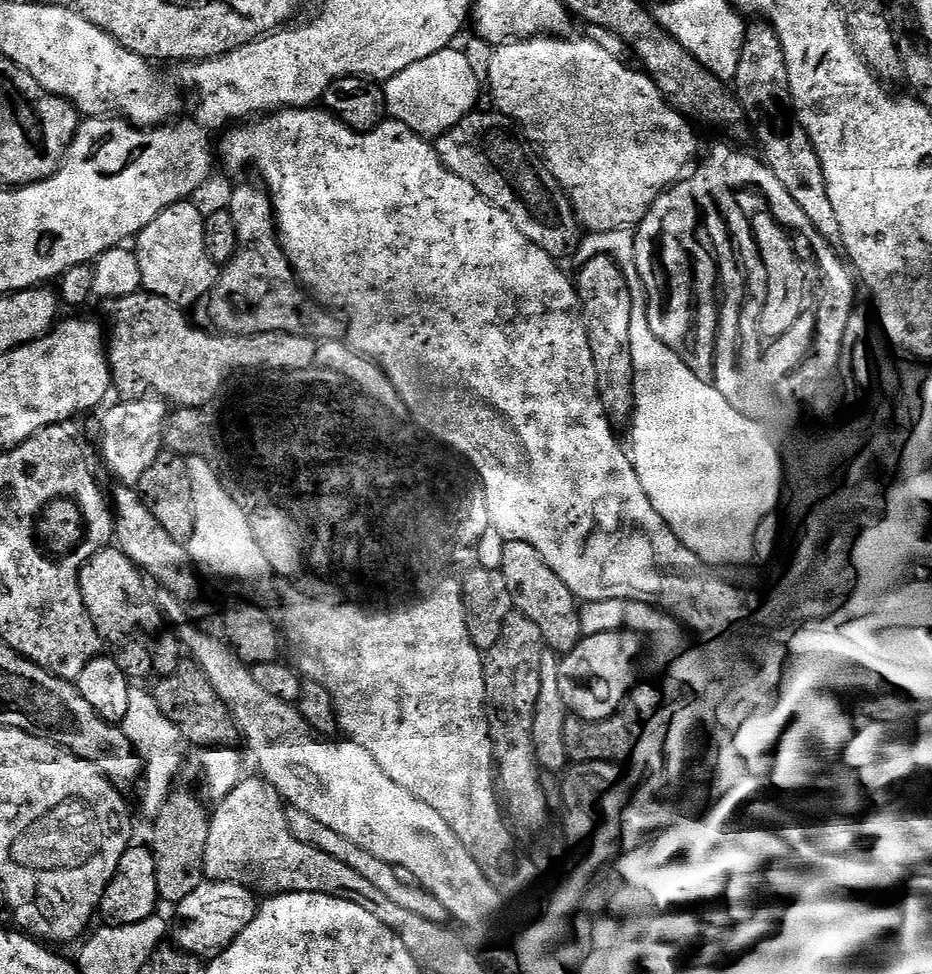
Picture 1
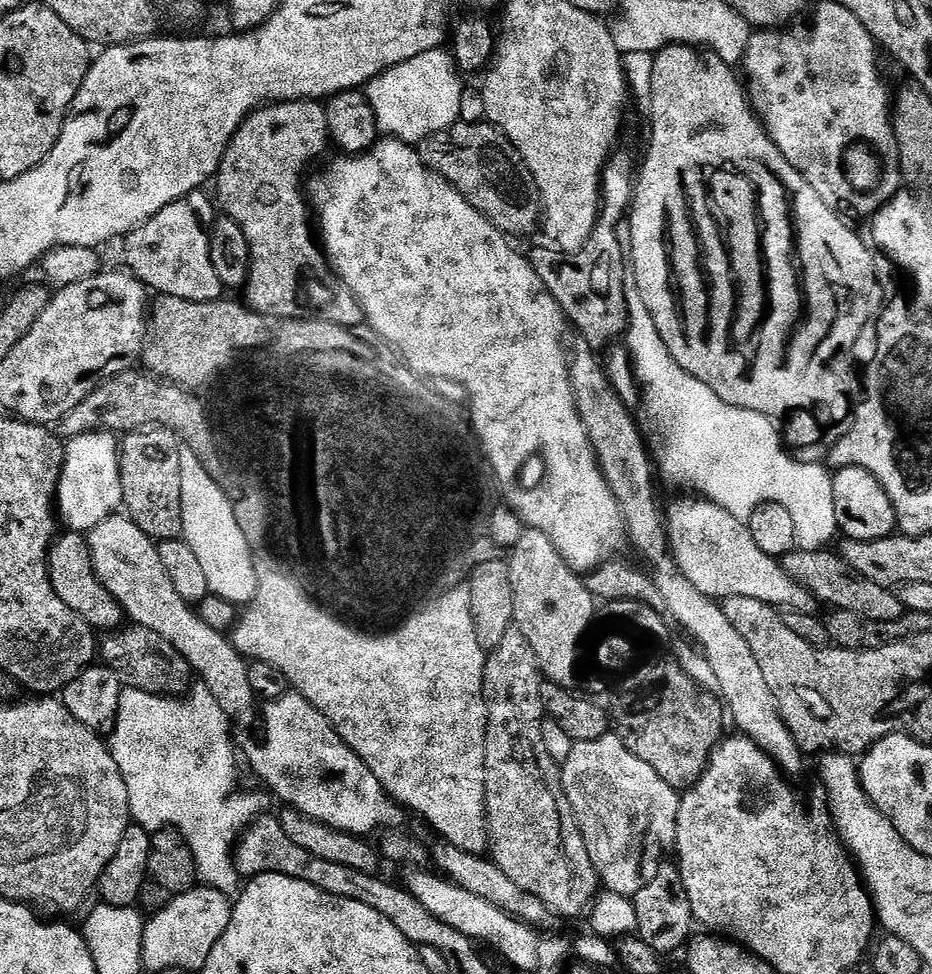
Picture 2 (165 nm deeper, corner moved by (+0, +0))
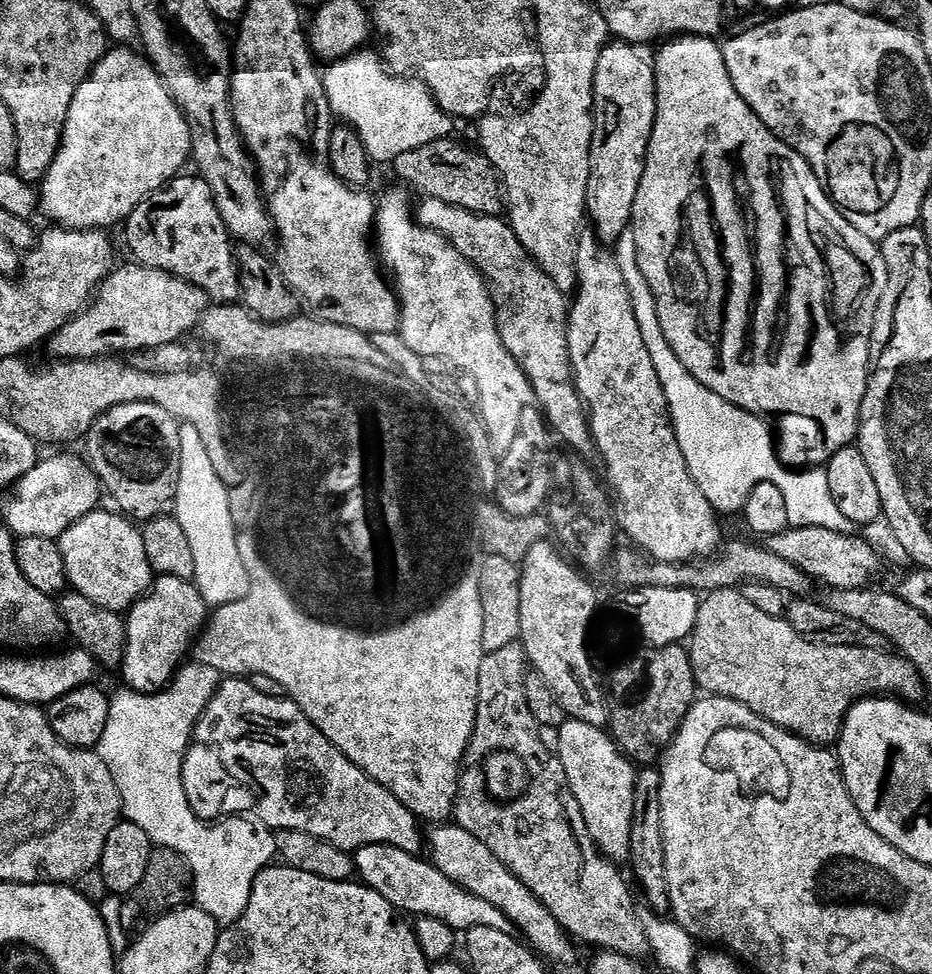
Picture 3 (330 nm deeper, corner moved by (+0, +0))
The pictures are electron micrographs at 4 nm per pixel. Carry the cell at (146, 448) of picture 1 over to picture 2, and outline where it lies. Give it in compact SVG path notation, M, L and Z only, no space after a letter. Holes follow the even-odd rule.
M83 432L65 443L63 470L56 490L56 512L69 531L90 532L122 507L119 439L112 432Z

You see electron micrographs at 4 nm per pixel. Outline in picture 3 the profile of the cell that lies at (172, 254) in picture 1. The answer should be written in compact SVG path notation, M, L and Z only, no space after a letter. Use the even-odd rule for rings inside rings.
M181 174L172 181L171 184L165 184L164 187L158 189L153 196L147 196L138 207L135 208L128 216L126 221L126 229L128 228L128 248L133 252L135 263L143 264L145 268L157 268L163 272L169 272L171 276L177 276L186 281L187 284L198 286L204 291L205 296L213 305L218 304L236 304L240 300L240 268L236 265L236 254L234 251L233 237L228 235L228 227L222 222L222 214L218 214L218 206L214 202L214 194L210 190L210 186L206 186L206 182L201 180L199 175Z

